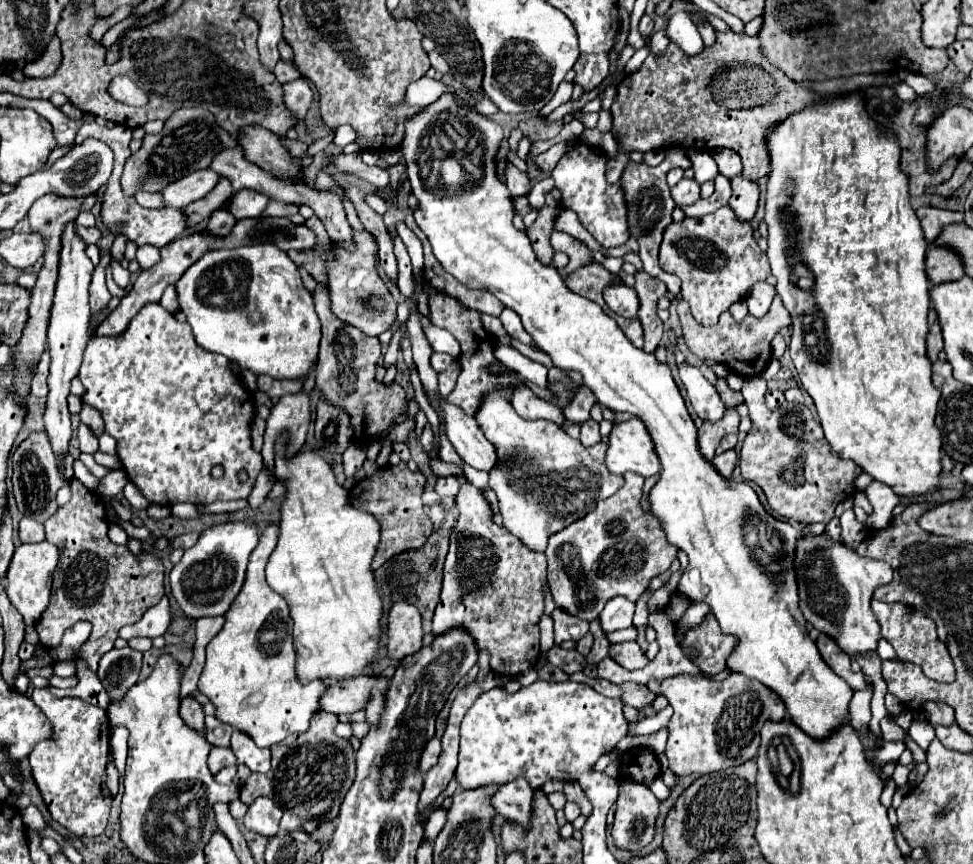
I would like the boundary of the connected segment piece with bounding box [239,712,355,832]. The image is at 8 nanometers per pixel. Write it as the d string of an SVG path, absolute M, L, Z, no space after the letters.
M315 712L313 720L311 720L311 728L305 734L295 734L285 738L279 744L271 746L271 754L273 754L273 764L271 770L265 774L251 774L249 780L245 782L245 786L239 792L241 802L251 804L255 798L259 796L267 796L273 798L277 802L277 806L283 810L283 820L281 820L281 828L291 832L291 830L305 830L305 818L319 818L319 816L327 816L327 818L335 818L339 814L339 806L349 790L349 786L353 784L355 778L355 752L349 744L349 740L339 738L335 734L335 724L337 724L337 716L335 714L325 714L325 712Z

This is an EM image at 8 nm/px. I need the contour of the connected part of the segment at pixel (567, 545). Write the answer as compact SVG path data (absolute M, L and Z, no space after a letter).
M633 472L625 474L625 484L619 488L611 498L597 502L597 508L589 512L585 518L573 522L559 534L553 534L549 538L549 546L545 550L545 556L549 560L549 588L551 596L555 600L555 606L565 610L571 616L577 616L581 620L595 620L599 618L603 606L615 598L623 596L631 602L635 602L643 590L649 586L649 582L663 574L671 562L677 558L677 548L667 542L667 536L661 528L661 522L651 512L641 510L641 494L643 494L643 482L645 478Z

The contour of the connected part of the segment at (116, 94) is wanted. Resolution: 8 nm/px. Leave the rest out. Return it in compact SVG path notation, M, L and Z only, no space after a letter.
M129 76L113 78L109 84L109 94L117 102L123 102L129 106L145 106L149 102L149 94L143 92L141 88L137 88L137 84Z

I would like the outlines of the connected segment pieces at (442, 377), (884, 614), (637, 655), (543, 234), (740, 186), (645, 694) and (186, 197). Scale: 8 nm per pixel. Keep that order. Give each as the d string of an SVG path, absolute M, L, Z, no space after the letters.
M451 364L447 370L439 372L437 378L439 378L439 394L445 394L449 396L457 384L457 376L461 372L461 366L459 364Z
M873 600L871 608L873 608L873 612L875 612L875 616L877 616L879 624L881 624L883 638L895 648L895 652L897 652L897 656L901 660L919 664L923 674L927 678L931 678L931 680L937 680L937 682L953 682L955 680L955 666L953 666L951 656L949 656L949 650L939 640L935 622L929 616L925 616L921 610L905 606L901 602L887 604L887 602Z
M637 642L611 644L609 658L613 658L617 664L621 664L627 670L637 670L637 668L647 666L647 656L641 652Z
M543 206L539 210L539 216L537 216L535 224L525 230L527 236L529 236L529 240L531 240L535 256L543 264L549 264L551 258L553 258L553 250L549 246L549 238L551 238L551 232L553 232L553 220L555 220L555 216L557 216L557 210L553 206Z
M739 174L737 178L731 180L731 198L729 198L729 208L735 212L735 218L741 222L751 222L755 212L757 212L757 202L759 202L759 186L755 180L745 178Z
M635 682L621 684L619 688L623 690L621 700L623 700L625 704L635 706L635 708L643 708L643 706L645 706L645 704L649 704L651 700L655 700L653 692L649 692L649 690L647 690L647 686L639 686L639 684L635 684Z
M197 170L193 174L187 174L185 178L169 184L161 194L167 202L167 206L173 206L173 208L183 208L203 196L207 196L215 186L217 182L221 180L221 176L213 170Z

